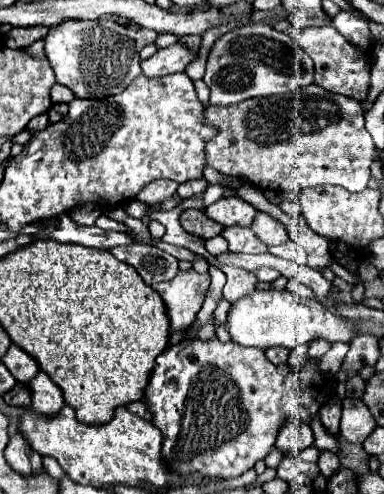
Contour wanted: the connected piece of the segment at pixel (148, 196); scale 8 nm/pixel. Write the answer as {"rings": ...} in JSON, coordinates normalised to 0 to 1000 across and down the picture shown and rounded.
{"rings":[[[414,364],[414,368],[398,368],[388,372],[388,381],[372,381],[372,389],[357,397],[367,409],[378,413],[409,413],[409,409],[424,409],[435,401],[451,401],[456,389],[461,389],[461,377],[456,368],[435,368],[435,364]]]}

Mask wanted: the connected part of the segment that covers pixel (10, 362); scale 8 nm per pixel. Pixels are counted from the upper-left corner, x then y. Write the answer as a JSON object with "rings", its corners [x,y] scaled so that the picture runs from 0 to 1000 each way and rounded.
{"rings":[[[29,696],[18,717],[3,725],[8,737],[18,741],[18,749],[44,765],[44,773],[70,773],[70,769],[86,769],[86,761],[96,761],[102,753],[102,741],[91,737],[91,725],[65,717],[49,700]]]}

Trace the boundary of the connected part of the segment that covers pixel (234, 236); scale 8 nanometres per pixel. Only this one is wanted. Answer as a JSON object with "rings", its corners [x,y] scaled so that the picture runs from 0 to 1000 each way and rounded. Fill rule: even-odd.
{"rings":[[[628,457],[586,462],[576,470],[576,478],[596,490],[602,510],[638,510],[638,514],[685,514],[685,510],[695,510],[690,490],[680,490],[659,474],[654,462],[628,462]]]}

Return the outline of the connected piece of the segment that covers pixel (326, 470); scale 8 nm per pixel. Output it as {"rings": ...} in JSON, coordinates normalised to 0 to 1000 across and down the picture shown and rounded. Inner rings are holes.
{"rings":[[[836,911],[836,915],[831,915],[826,943],[831,943],[836,960],[841,960],[846,968],[857,968],[857,964],[883,947],[883,927],[878,927],[867,915],[857,915],[857,911]]]}

